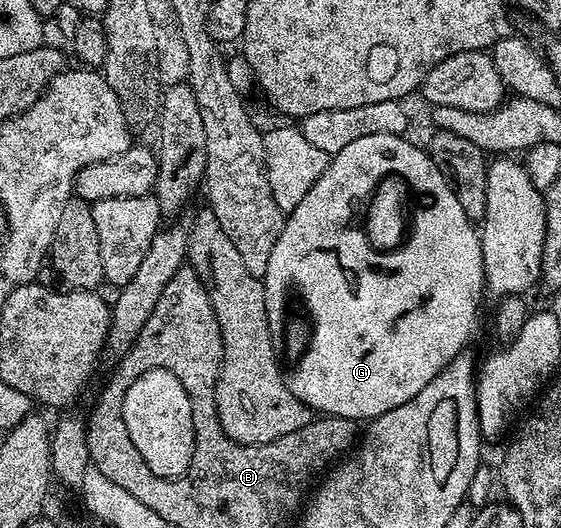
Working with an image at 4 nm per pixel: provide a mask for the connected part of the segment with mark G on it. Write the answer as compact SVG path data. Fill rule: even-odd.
M375 133L371 137L359 137L359 141L351 141L351 145L339 149L339 153L332 156L327 165L327 169L323 173L323 177L319 177L319 181L315 181L315 185L311 185L311 193L307 193L307 197L303 197L303 201L299 201L299 205L295 205L295 209L288 212L283 229L279 233L279 241L275 241L275 249L271 249L271 261L267 261L267 273L263 280L265 284L265 300L267 301L267 321L271 329L271 341L273 348L277 351L277 358L283 364L283 374L285 376L285 384L291 394L299 401L303 401L314 412L320 413L322 416L337 416L339 418L347 418L354 421L372 421L377 419L383 413L387 413L391 409L395 409L398 405L403 405L407 401L411 401L419 393L419 389L423 389L423 385L427 385L430 381L449 364L456 355L462 354L466 350L465 347L469 343L469 338L477 331L477 322L481 319L481 294L486 294L485 285L485 269L483 267L483 253L481 252L481 236L478 228L475 226L474 220L467 217L467 213L463 213L463 205L459 205L459 197L455 197L452 185L443 177L443 173L439 173L439 169L435 165L435 161L431 161L428 150L416 147L413 143L408 143L408 138L400 135L384 135L383 133ZM388 175L400 175L406 183L409 184L409 190L415 196L415 202L411 207L411 222L407 227L407 234L400 247L392 251L379 251L377 248L369 244L369 239L365 235L365 212L369 206L369 198L373 196L373 191L379 185L381 179L385 179Z

